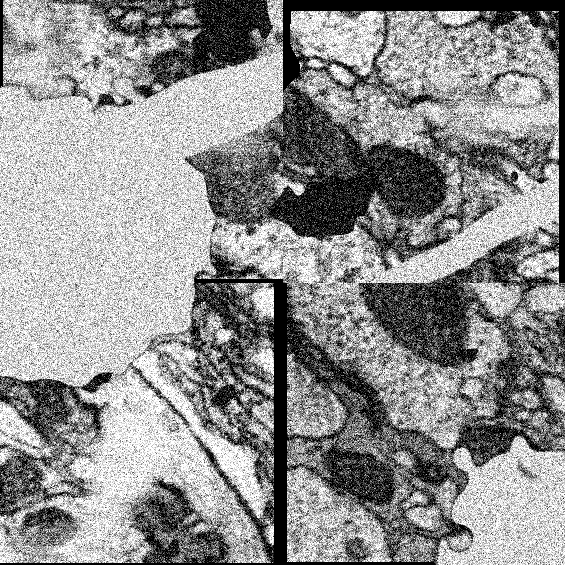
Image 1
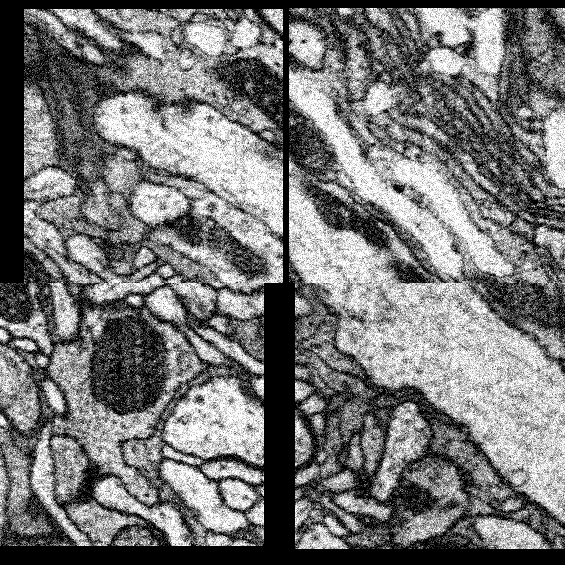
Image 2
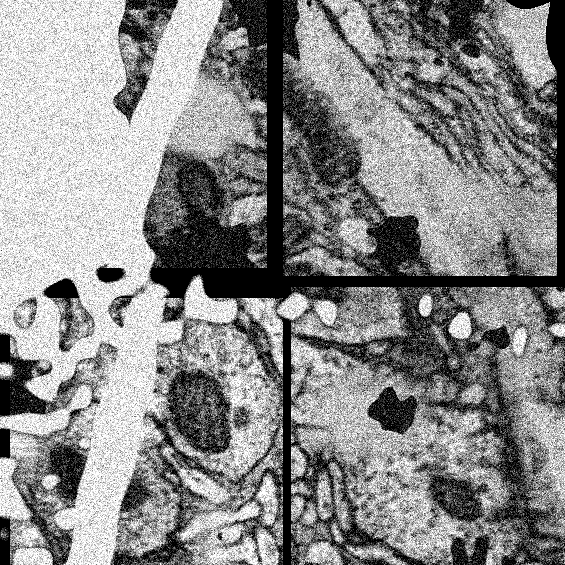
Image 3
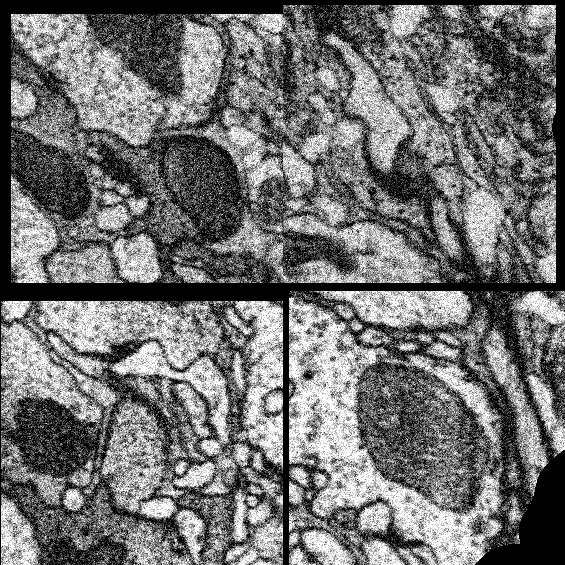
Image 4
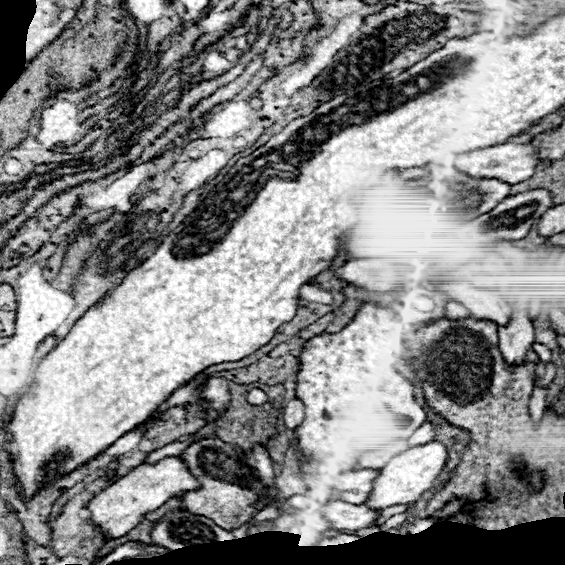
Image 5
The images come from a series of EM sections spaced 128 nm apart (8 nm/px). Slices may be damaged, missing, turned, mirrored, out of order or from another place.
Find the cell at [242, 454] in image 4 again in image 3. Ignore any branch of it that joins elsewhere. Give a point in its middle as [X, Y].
[295, 463]

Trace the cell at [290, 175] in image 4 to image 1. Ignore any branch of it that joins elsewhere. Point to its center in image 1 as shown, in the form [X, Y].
[7, 428]

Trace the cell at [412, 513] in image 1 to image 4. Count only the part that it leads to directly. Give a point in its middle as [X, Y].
[110, 219]

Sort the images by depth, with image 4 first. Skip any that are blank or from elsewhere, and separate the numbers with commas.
4, 1, 3, 2, 5

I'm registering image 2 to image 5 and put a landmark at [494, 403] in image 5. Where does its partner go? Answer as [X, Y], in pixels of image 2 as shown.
[88, 404]

